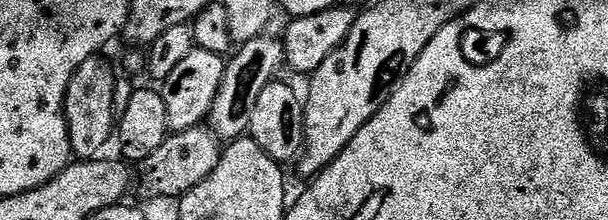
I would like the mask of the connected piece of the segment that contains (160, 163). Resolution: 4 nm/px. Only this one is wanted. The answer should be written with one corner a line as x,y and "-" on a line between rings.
206,126
190,127
188,131
168,134
166,141
148,159
141,164
143,170
143,187
152,196
164,195
179,199
189,194
213,169
217,169
221,154
220,140

